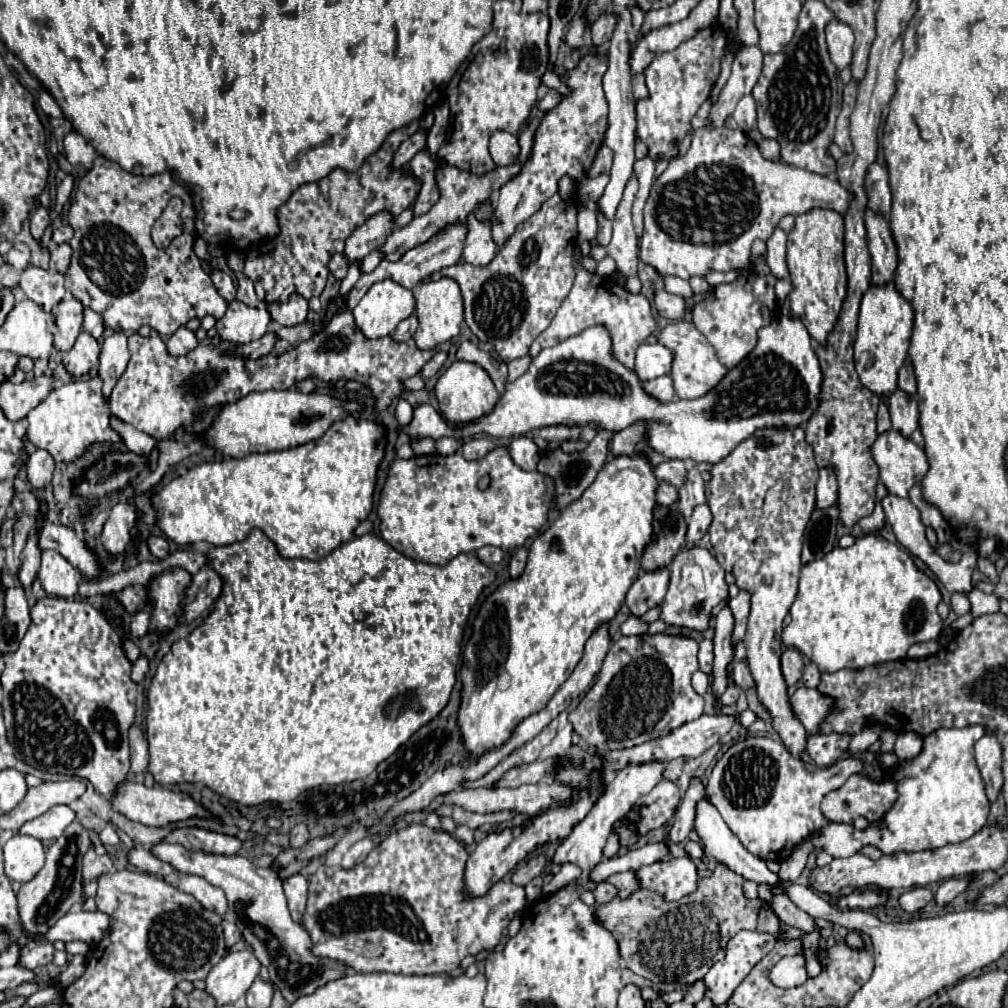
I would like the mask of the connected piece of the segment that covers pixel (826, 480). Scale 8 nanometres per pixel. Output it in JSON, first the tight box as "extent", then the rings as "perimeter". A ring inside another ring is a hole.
{"extent":[816,467,838,507],"perimeter":[[[822,467],[820,469],[820,479],[816,485],[816,505],[822,507],[830,507],[838,501],[838,481],[836,481],[836,473],[830,467]]]}

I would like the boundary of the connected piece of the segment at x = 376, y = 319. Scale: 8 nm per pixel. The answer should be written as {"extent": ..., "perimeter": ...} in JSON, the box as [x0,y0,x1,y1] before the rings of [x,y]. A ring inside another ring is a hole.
{"extent":[352,279,414,339],"perimeter":[[[386,279],[374,283],[352,313],[368,339],[380,339],[394,333],[396,325],[414,313],[414,303],[410,289]]]}

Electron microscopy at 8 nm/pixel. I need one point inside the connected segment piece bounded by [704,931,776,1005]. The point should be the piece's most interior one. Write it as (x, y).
(747, 948)

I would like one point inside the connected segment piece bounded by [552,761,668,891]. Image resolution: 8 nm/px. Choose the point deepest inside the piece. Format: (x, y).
(583, 846)

